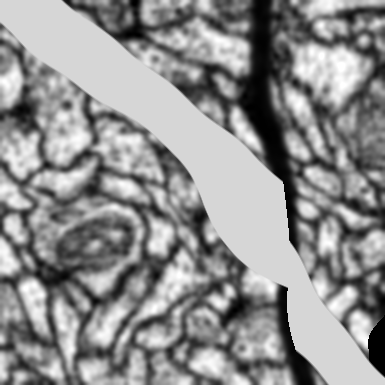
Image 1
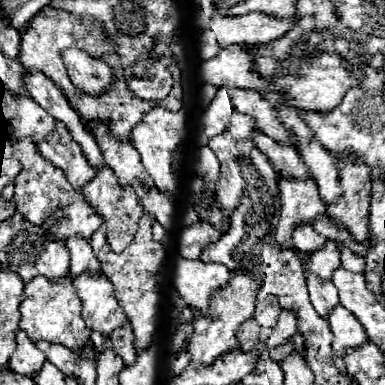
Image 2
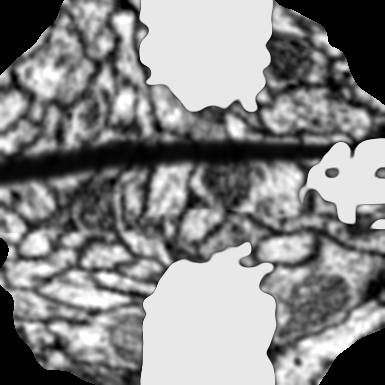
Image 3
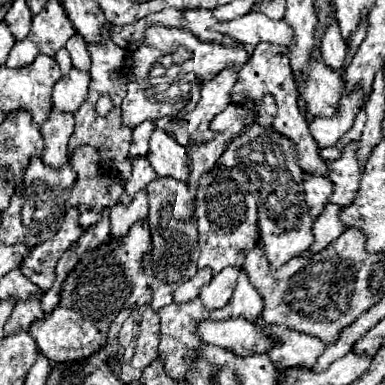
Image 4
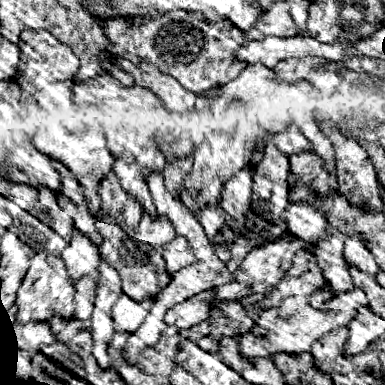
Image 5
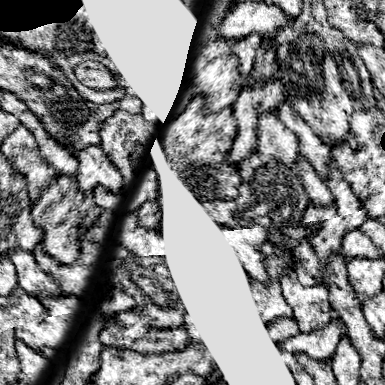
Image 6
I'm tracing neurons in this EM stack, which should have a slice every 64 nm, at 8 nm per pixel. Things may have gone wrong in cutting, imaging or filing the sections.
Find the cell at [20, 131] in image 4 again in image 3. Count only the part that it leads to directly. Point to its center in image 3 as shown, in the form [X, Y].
[283, 61]

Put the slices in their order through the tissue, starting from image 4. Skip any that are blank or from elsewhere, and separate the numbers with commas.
4, 6, 2, 3, 5, 1

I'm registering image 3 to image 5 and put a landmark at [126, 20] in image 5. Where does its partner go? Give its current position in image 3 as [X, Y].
[384, 278]

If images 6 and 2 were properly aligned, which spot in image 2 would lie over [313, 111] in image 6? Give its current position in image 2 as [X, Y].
[290, 97]

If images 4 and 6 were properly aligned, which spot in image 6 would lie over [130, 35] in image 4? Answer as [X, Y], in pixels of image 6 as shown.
[123, 334]

